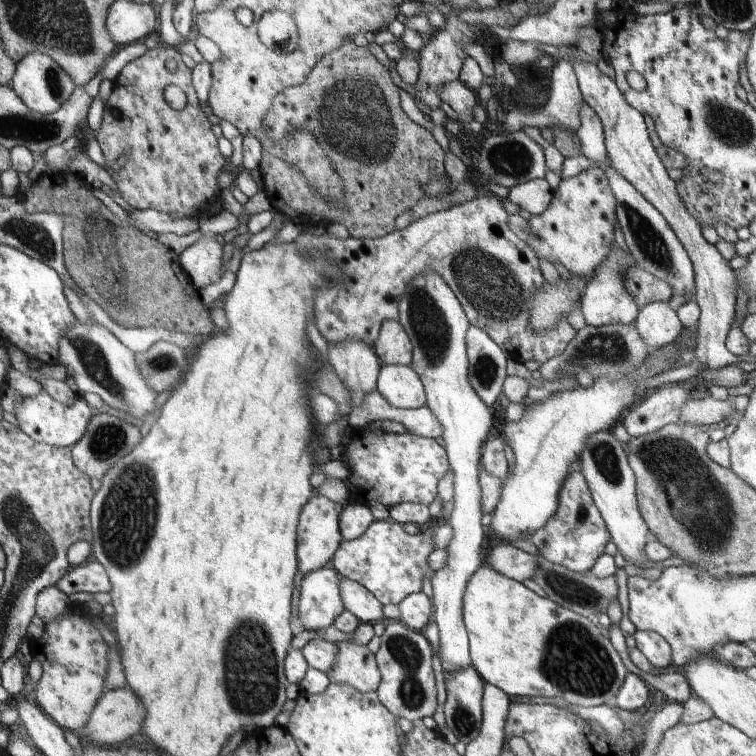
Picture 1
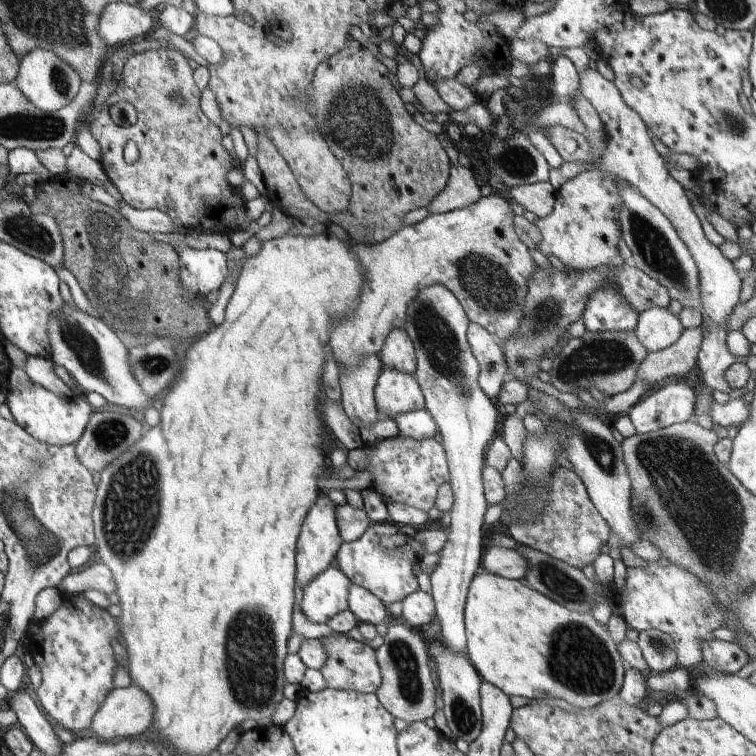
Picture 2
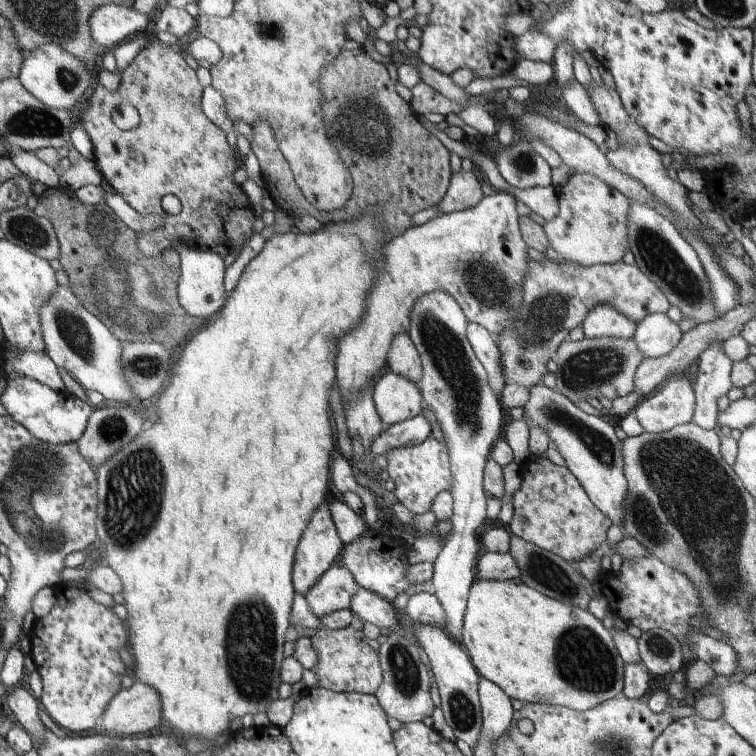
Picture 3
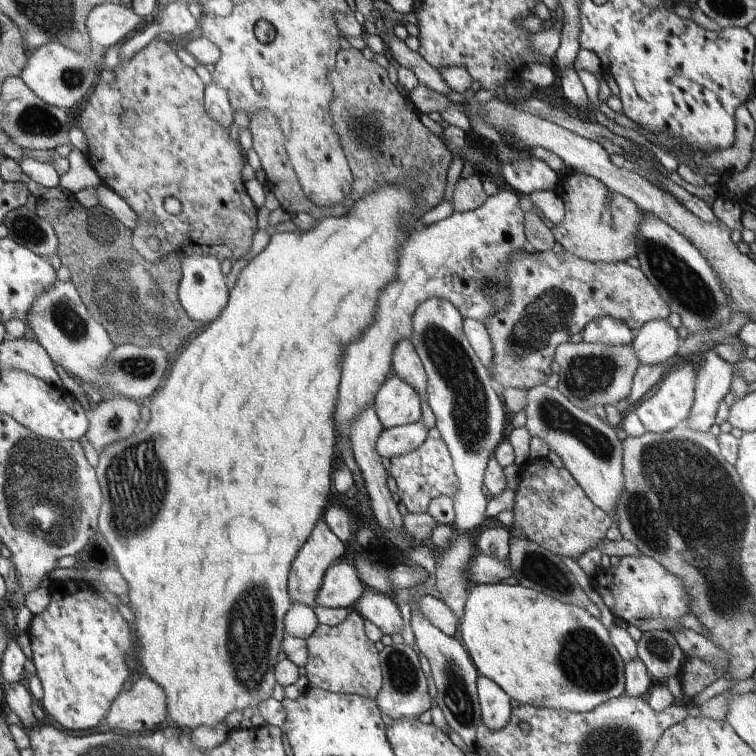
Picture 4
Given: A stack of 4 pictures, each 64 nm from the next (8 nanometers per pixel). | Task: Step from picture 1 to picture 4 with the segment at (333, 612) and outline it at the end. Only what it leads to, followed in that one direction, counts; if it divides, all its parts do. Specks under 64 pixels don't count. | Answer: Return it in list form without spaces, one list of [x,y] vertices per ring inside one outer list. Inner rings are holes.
[[[337,562],[325,570],[317,594],[313,598],[313,608],[351,610],[361,592],[363,588],[357,580],[355,570],[345,562]]]

